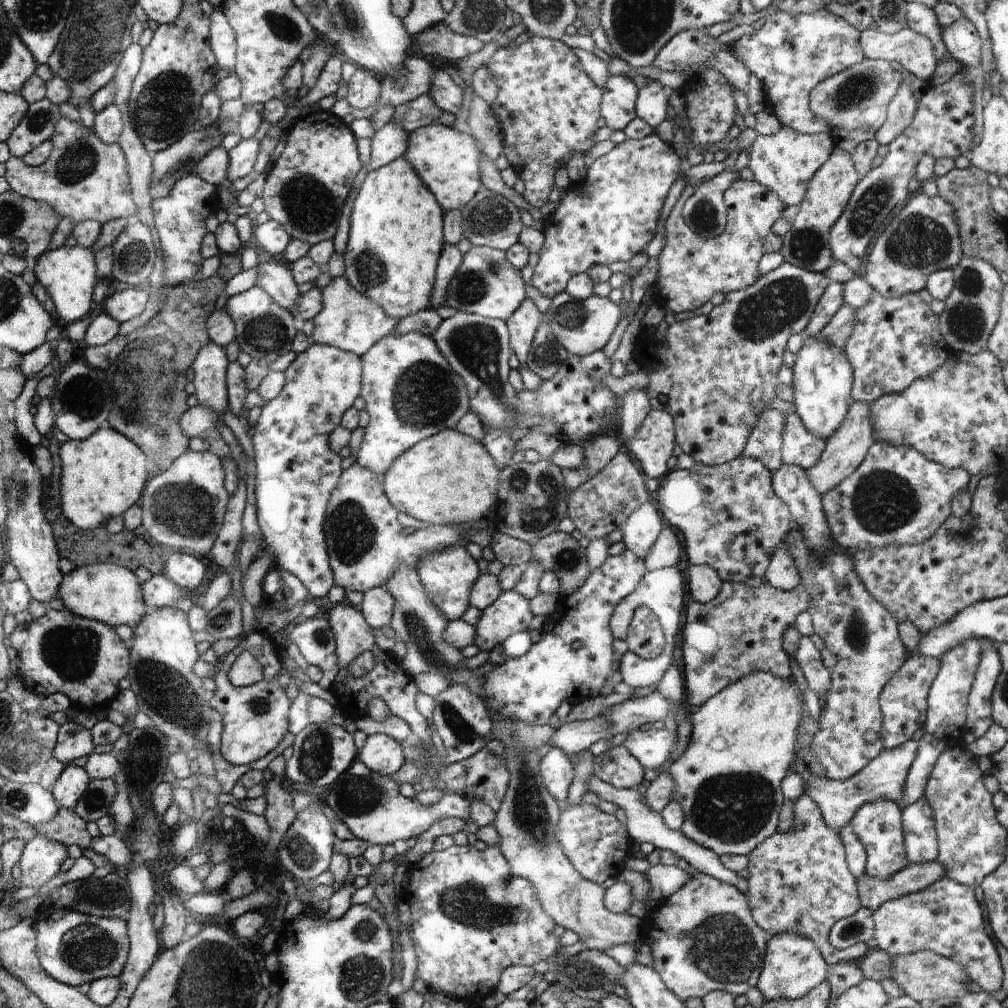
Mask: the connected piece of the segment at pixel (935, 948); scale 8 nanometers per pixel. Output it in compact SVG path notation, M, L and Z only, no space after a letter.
M944 877L920 892L884 902L873 911L876 948L893 957L919 951L934 952L956 962L984 992L991 994L998 990L1003 984L1003 968L996 946L985 932L974 889Z

